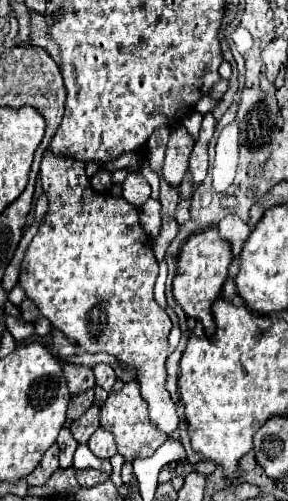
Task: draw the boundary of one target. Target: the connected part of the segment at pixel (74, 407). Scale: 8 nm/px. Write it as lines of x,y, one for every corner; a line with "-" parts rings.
84,391
80,395
72,395
70,405
68,405
68,419
78,419
94,401
94,393
92,391

